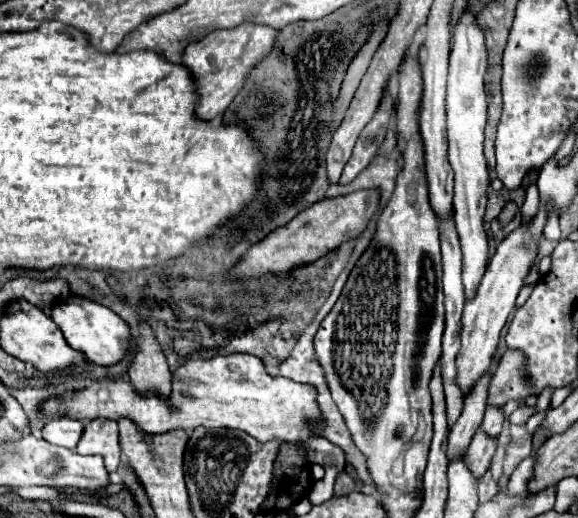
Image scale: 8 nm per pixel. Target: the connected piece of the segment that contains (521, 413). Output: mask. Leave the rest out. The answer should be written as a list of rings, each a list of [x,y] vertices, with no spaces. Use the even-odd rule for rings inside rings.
[[[526,405],[518,407],[510,416],[509,421],[512,424],[522,425],[525,424],[529,417],[536,413],[536,407],[528,407]]]

